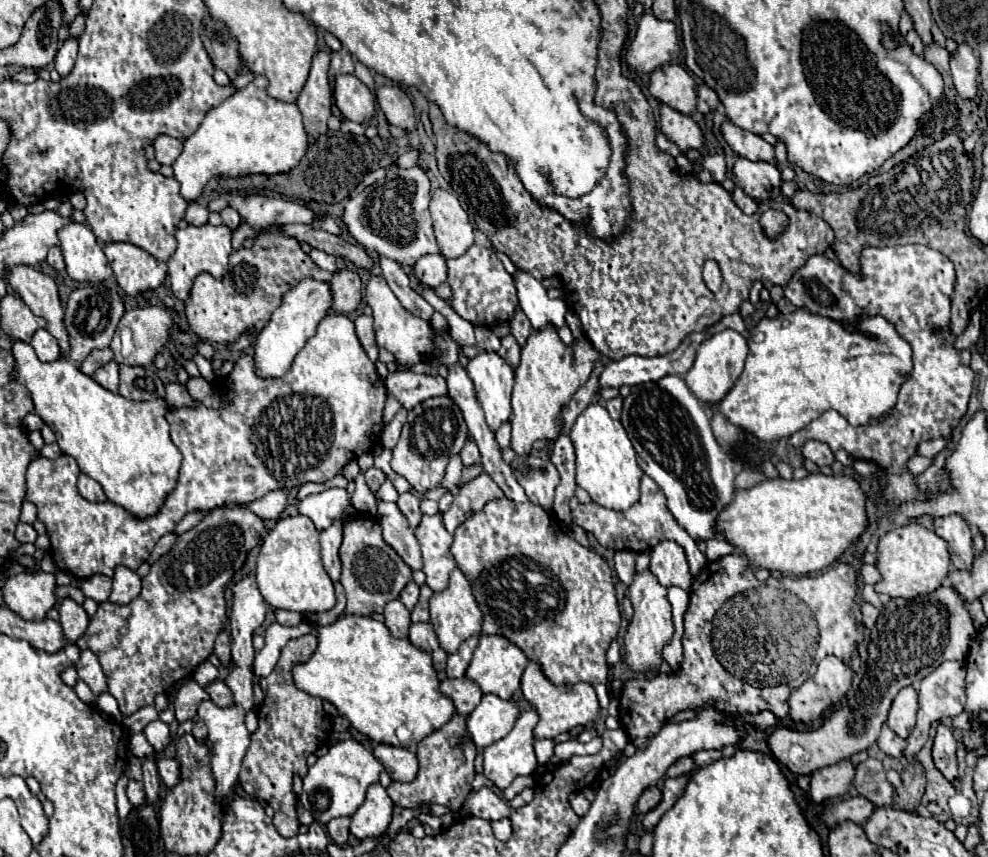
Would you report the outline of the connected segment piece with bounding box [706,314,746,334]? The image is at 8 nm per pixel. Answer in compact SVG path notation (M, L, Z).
M738 314L724 316L718 324L714 324L712 328L706 328L706 332L708 332L708 334L716 334L716 332L722 332L722 330L726 330L726 328L732 328L732 330L736 330L736 332L740 332L740 334L746 332L744 322L742 322L742 318L740 318Z

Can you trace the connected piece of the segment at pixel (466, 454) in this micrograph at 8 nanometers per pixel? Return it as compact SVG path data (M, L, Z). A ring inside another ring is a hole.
M470 440L470 442L468 442L464 448L462 448L460 456L462 456L464 466L470 466L470 464L474 464L474 462L480 462L480 452L478 452L476 442L472 442L472 440Z

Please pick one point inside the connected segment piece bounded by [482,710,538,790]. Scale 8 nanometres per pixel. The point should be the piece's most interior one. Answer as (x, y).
(512, 756)

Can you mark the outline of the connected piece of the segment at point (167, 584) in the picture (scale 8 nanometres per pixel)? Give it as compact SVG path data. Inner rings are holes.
M246 506L216 508L192 530L180 534L172 550L152 564L150 574L142 578L142 592L138 598L134 598L130 604L102 602L98 606L98 612L90 620L84 636L76 640L76 646L88 648L98 656L108 678L108 692L118 700L120 712L124 716L130 716L138 708L152 704L156 694L168 694L176 680L190 678L198 664L214 652L214 640L228 622L226 586L246 564L250 550L260 542L264 530L264 520ZM120 628L130 628L130 638L122 638Z

